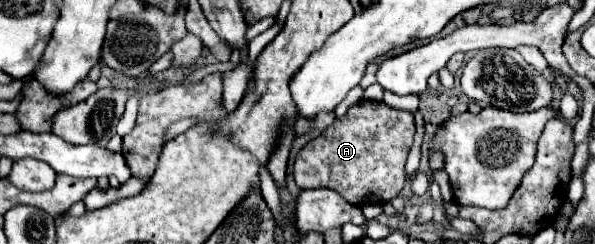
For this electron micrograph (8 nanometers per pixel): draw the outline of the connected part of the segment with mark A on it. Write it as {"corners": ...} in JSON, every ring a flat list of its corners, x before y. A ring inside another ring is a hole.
{"corners":[[358,100,354,106,350,106,350,110,342,116,342,118,336,118,332,126,328,126,320,136,316,136,312,140,312,150,314,152,300,152,296,162,294,162,294,180,296,180,296,186,298,188,330,188,334,192,338,192,342,198,346,198,350,204,354,206,364,206,364,204,382,204,382,202,390,202,406,184,406,172,404,172,404,164,406,164,406,156,408,156,408,150,412,146,412,140,414,140,414,116,410,112,402,112,402,110,396,110,396,108,390,108,386,106,384,102,376,102,376,100]]}

